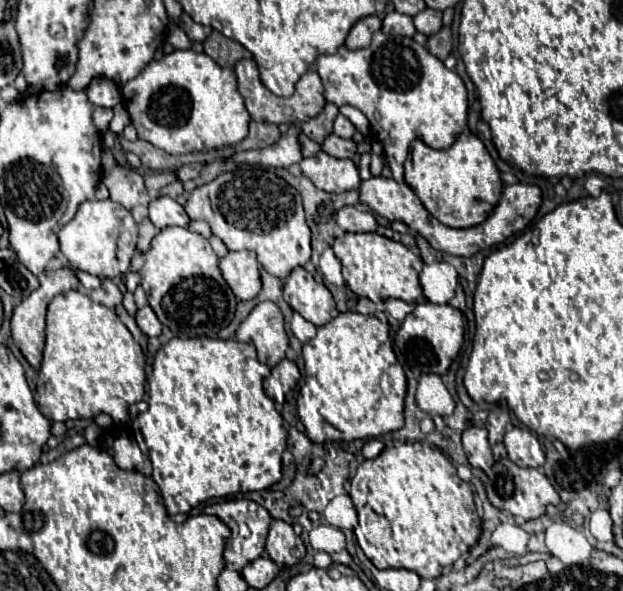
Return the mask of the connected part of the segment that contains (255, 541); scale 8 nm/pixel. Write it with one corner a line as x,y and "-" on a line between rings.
228,500
228,502
214,504
210,512
214,516
218,516
232,532
232,536
226,540
226,546
224,546
224,562
226,562
228,570
240,572
248,562
256,560
264,552
268,528
272,522
272,516
268,514
266,508
262,508
260,504
256,504
252,500

